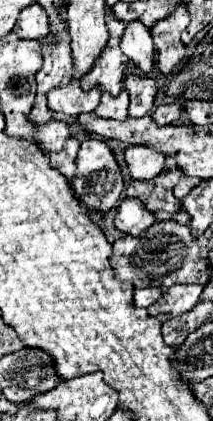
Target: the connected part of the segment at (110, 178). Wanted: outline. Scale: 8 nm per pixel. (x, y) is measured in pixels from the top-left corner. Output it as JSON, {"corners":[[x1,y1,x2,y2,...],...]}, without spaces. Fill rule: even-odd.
{"corners":[[87,139,81,143,81,149,75,157,75,175,73,175,73,191,75,195,79,197,81,203,85,203,89,209,95,209,99,213,109,213,115,203,119,201,121,197,121,191,123,191,123,177,121,177,121,169,111,153,111,149,99,141,99,139]]}

